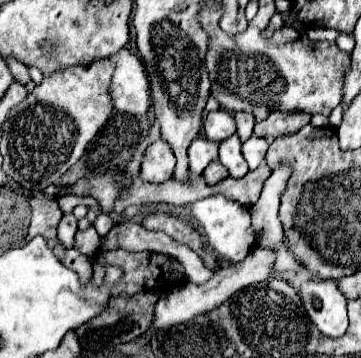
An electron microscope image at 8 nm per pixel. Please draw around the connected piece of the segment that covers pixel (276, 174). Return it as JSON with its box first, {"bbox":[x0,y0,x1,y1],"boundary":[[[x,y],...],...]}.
{"bbox":[249,163,303,271],"boundary":[[[281,163],[279,167],[275,167],[271,177],[265,181],[259,201],[249,209],[257,247],[265,247],[267,251],[277,253],[275,271],[301,271],[303,269],[299,265],[299,261],[293,255],[289,255],[289,251],[285,247],[285,239],[283,239],[281,221],[277,217],[279,199],[287,187],[291,169],[293,167],[289,163]]]}

